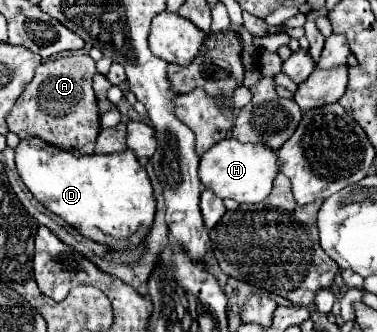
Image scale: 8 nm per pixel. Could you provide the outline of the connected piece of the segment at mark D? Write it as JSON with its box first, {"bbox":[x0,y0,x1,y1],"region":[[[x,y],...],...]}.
{"bbox":[16,137,156,249],"region":[[[28,137],[20,141],[20,147],[16,147],[16,169],[24,185],[36,197],[36,201],[40,201],[48,211],[60,215],[68,225],[76,227],[82,235],[90,237],[92,241],[106,243],[112,249],[128,249],[142,243],[144,231],[148,231],[148,227],[152,225],[156,211],[152,185],[132,149],[112,155],[82,155],[80,151],[52,147],[42,139]]]}

